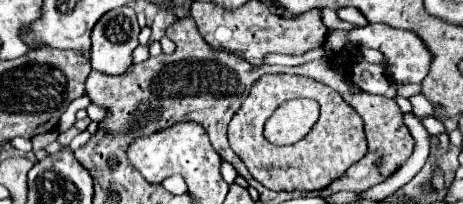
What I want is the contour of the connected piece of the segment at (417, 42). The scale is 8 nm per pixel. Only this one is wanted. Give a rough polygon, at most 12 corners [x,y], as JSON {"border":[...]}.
{"border":[[388,25],[332,31],[326,55],[344,43],[382,51],[396,83],[422,83],[432,53],[414,31]]}

